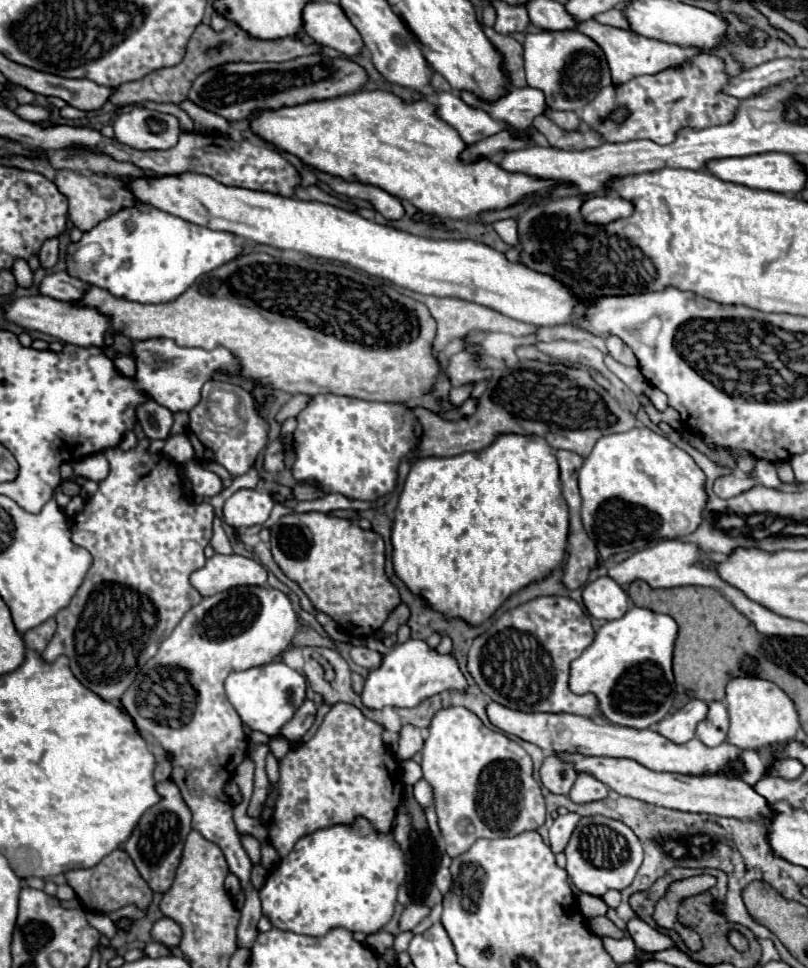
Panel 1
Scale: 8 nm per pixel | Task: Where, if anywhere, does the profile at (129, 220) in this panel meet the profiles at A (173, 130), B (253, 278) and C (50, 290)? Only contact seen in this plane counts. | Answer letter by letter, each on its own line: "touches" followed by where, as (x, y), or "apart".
A: apart
B: touches (169, 300)
C: touches (85, 281)

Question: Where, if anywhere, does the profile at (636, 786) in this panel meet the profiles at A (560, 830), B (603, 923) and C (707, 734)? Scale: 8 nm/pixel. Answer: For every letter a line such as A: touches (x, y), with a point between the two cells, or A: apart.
A: apart
B: apart
C: apart

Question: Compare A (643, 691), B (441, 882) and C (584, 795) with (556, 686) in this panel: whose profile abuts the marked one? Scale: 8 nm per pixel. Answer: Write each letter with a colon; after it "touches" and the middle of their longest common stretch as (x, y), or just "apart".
A: touches (583, 693)
B: apart
C: apart

